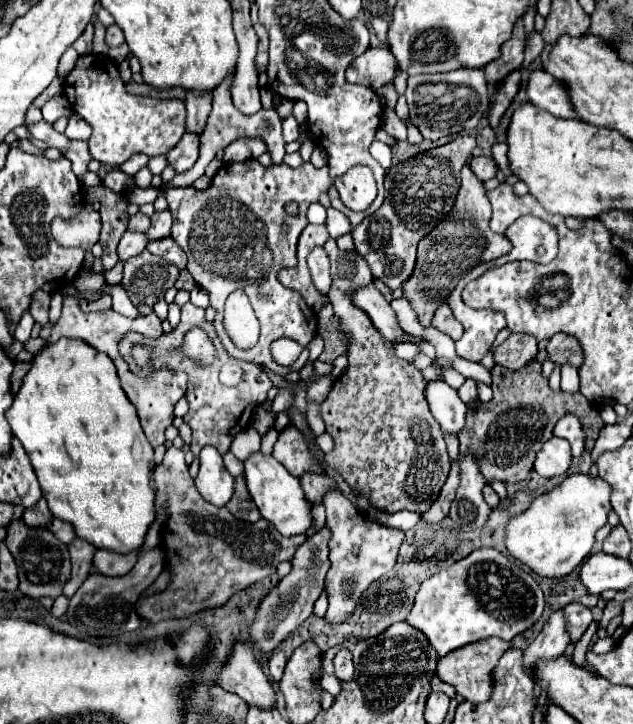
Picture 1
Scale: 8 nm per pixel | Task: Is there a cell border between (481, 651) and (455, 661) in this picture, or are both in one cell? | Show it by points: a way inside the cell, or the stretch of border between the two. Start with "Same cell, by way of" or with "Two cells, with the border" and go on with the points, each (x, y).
Same cell, by way of (467, 656)

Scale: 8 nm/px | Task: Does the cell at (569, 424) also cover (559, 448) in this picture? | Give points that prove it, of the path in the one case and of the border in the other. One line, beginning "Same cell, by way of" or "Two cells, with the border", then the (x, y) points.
Two cells, with the border (553, 435), (568, 440), (572, 449), (573, 457), (575, 459)

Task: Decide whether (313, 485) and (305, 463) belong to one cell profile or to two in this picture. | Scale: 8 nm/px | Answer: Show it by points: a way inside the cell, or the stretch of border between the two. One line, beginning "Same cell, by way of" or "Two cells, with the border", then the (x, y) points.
Two cells, with the border (300, 479), (302, 476), (305, 476), (306, 474), (317, 474), (321, 476), (324, 476), (325, 474)

